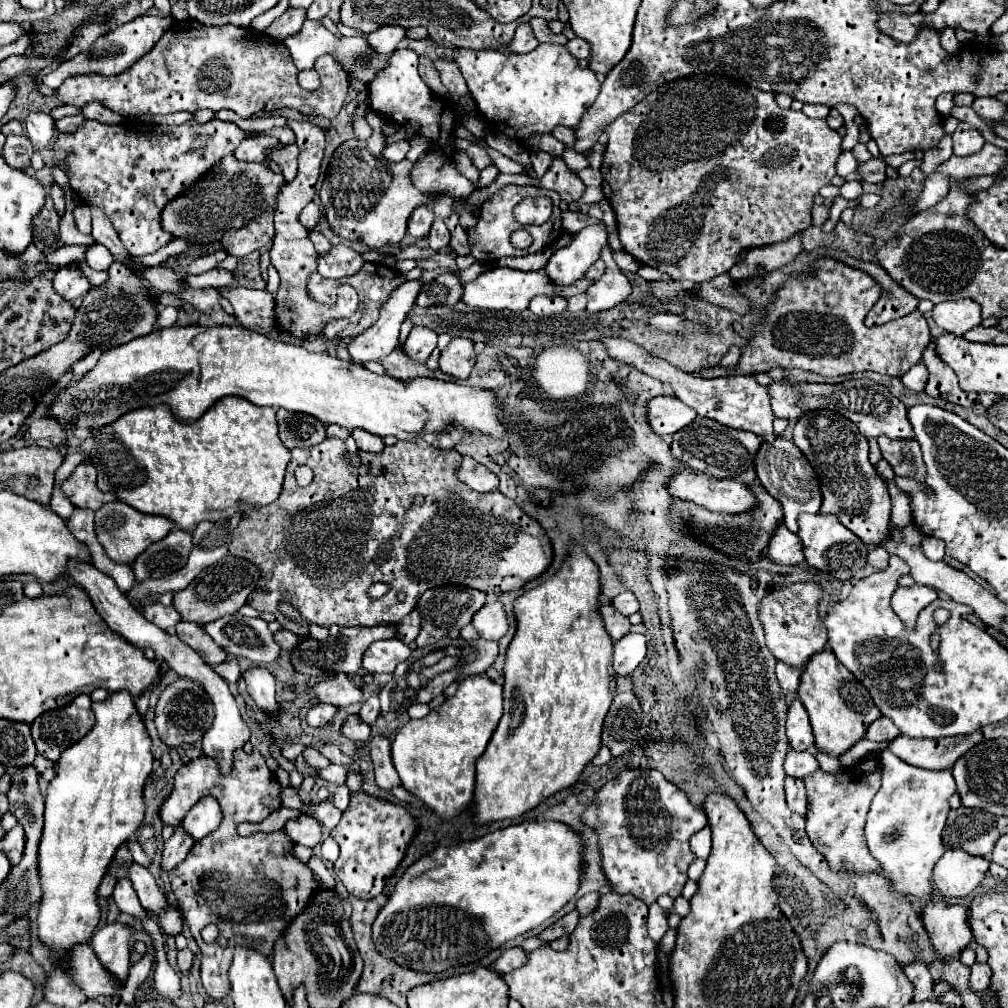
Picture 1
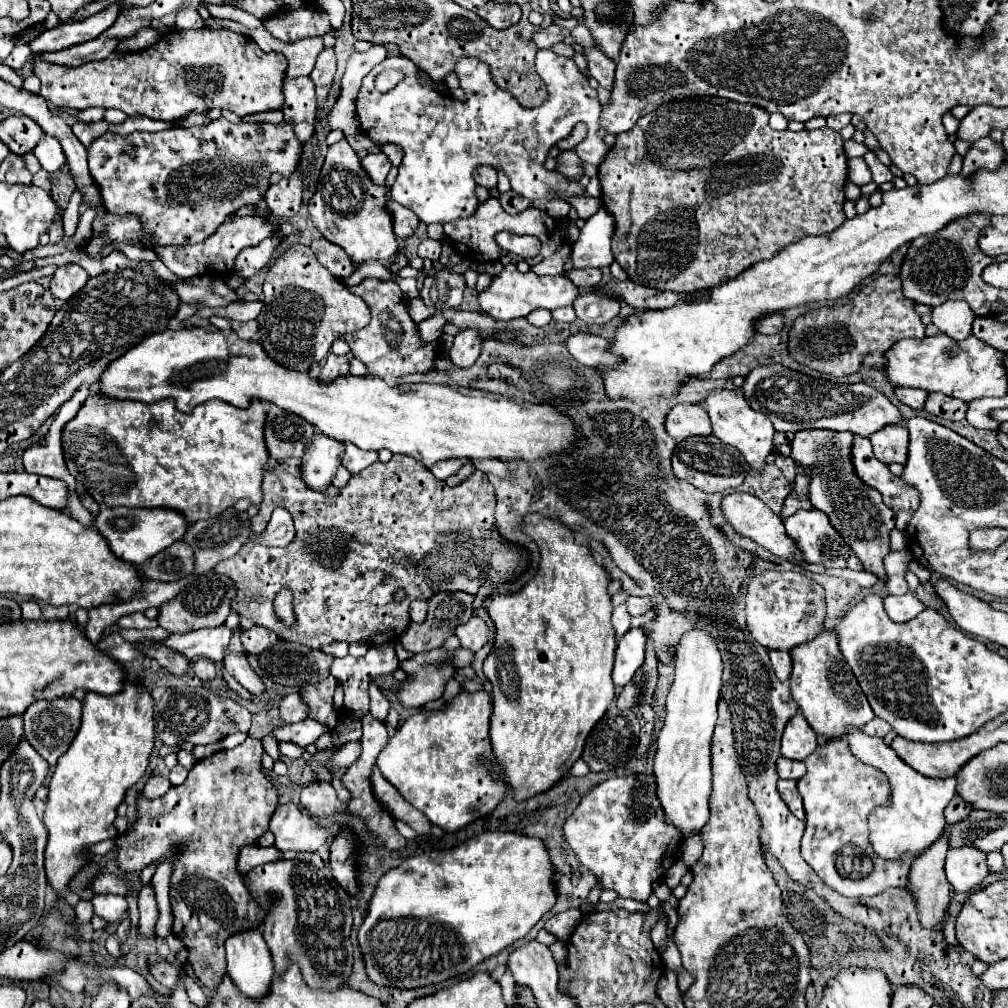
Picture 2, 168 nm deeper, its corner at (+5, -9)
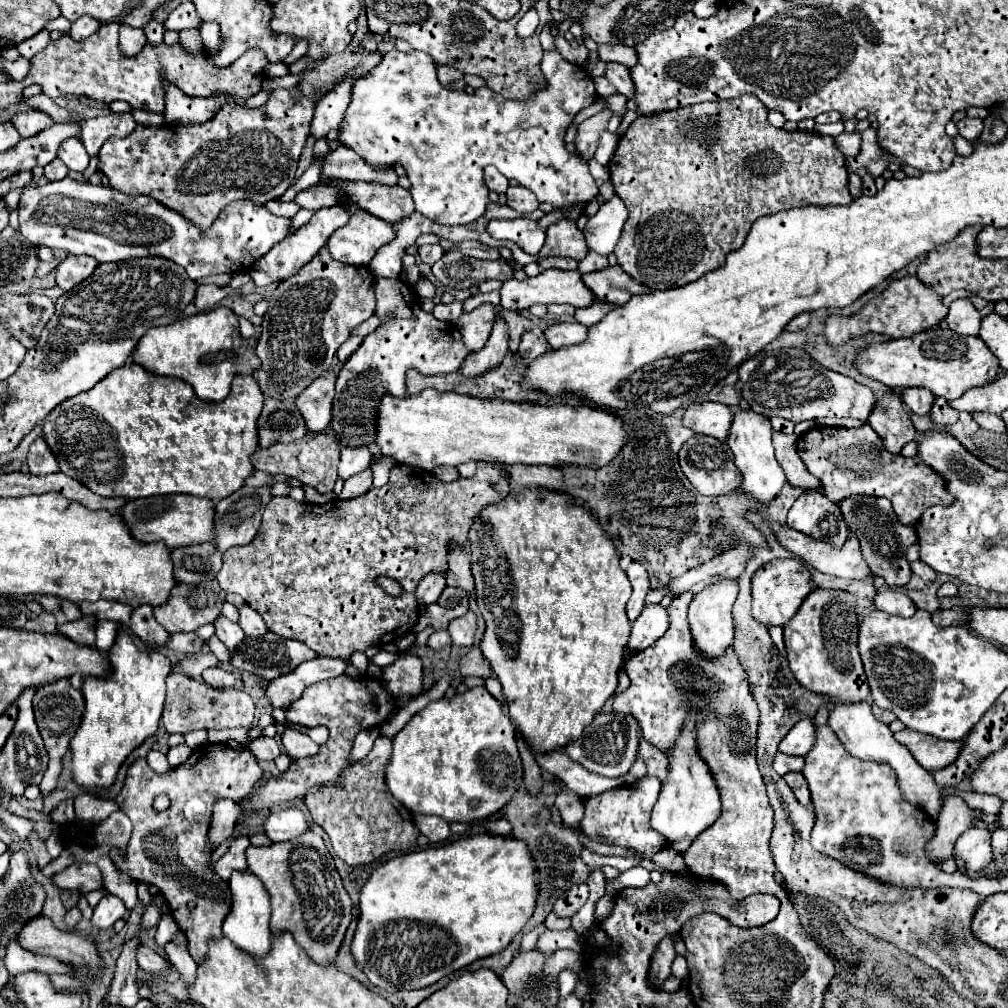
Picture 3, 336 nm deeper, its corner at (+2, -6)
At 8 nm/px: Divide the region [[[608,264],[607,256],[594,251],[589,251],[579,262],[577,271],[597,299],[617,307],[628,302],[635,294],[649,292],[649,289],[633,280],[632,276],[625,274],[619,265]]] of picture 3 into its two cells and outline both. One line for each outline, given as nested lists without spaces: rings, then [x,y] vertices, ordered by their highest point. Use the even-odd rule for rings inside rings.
[[[589,251],[581,262],[579,262],[578,273],[580,275],[587,274],[587,272],[596,272],[596,270],[603,270],[608,267],[608,257],[597,254],[594,251]]]
[[[619,265],[608,266],[596,272],[587,272],[581,277],[597,299],[616,307],[628,302],[635,294],[649,292],[649,289],[633,280],[632,276],[625,274]]]

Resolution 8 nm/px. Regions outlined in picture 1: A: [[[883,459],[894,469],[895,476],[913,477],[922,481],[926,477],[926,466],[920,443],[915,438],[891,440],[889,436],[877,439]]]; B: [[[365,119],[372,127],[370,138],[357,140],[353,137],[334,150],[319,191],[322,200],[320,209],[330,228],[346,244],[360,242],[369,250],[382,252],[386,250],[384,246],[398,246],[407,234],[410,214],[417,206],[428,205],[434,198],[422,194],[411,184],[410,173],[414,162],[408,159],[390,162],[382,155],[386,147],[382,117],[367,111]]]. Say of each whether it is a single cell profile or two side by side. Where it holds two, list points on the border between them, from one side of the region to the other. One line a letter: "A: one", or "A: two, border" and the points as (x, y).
A: one
B: one

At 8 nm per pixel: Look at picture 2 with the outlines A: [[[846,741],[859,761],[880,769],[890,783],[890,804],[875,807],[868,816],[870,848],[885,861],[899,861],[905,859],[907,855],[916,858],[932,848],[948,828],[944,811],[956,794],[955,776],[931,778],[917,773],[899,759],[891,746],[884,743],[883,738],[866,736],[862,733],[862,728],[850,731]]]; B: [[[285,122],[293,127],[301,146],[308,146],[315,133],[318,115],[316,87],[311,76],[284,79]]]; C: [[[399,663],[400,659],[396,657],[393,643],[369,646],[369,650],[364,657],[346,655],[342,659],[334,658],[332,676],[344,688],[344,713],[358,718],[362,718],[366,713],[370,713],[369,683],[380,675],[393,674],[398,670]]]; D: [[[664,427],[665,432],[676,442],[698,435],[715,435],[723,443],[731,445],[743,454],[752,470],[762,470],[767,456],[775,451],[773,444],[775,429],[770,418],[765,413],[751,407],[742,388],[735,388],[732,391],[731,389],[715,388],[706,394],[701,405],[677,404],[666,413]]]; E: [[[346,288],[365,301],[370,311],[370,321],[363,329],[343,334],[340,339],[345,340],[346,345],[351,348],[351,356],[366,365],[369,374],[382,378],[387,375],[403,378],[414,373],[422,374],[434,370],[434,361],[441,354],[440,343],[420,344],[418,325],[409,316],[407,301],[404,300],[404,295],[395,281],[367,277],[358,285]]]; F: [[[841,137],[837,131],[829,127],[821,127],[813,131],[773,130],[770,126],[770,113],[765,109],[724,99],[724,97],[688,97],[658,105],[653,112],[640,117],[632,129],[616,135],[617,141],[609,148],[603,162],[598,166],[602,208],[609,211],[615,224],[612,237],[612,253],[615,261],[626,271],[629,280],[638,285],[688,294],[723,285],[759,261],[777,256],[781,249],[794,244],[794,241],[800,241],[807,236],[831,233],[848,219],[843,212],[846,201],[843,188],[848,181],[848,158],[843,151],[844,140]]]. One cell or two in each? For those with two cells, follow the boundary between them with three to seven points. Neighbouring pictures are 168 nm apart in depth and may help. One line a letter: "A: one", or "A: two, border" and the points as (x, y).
A: one
B: one
C: one
D: two, border (701, 405), (707, 413), (712, 433)
E: one
F: one

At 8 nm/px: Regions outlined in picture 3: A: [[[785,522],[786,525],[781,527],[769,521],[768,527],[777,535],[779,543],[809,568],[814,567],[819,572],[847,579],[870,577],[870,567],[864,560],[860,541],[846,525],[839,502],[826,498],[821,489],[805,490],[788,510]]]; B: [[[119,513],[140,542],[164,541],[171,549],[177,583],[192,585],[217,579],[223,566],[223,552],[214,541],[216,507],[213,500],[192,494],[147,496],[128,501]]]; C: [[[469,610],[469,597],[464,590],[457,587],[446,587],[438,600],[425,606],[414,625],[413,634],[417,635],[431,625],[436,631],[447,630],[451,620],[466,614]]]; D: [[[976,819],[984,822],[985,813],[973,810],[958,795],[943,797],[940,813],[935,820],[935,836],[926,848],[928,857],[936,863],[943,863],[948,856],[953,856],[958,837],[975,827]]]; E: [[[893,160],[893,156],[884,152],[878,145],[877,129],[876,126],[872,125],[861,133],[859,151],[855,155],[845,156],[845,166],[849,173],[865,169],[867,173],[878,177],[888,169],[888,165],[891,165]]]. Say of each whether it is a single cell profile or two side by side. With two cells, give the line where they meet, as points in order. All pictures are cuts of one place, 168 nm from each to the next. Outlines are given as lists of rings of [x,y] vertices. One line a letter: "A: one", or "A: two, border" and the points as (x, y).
A: two, border (786, 525), (814, 538), (830, 541), (835, 546), (839, 546), (843, 542), (848, 529)
B: two, border (213, 540), (192, 545), (171, 549)
C: one
D: one
E: one

